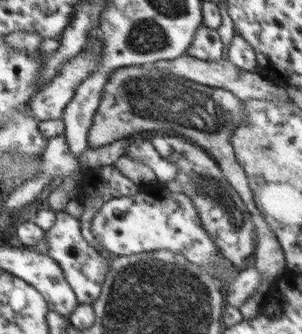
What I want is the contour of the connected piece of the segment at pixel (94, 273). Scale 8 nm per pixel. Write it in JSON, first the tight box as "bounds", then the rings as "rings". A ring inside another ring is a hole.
{"bounds":[45,210,110,305],"rings":[[[60,210],[56,214],[56,221],[48,231],[45,231],[48,244],[48,256],[60,266],[66,282],[78,298],[78,303],[91,305],[102,294],[101,288],[107,281],[110,262],[103,257],[96,248],[90,246],[82,235],[79,219]]]}

